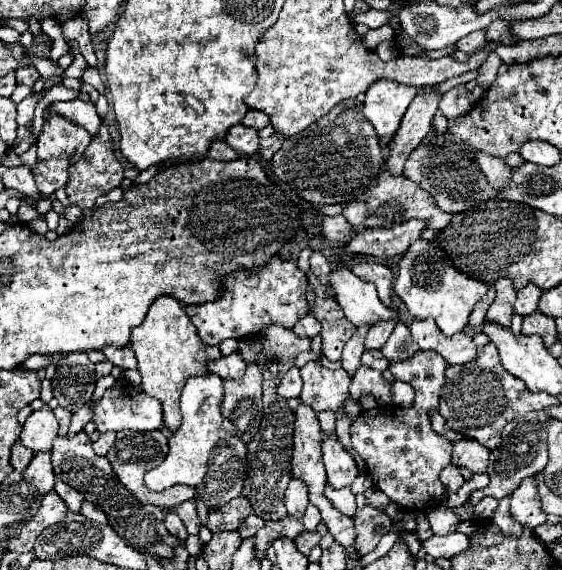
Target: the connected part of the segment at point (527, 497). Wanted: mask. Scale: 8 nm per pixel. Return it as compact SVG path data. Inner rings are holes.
M532 477L520 483L520 487L510 495L510 503L512 503L510 507L512 519L518 521L522 527L534 529L536 525L542 525L546 521L546 513L542 511L542 503Z

